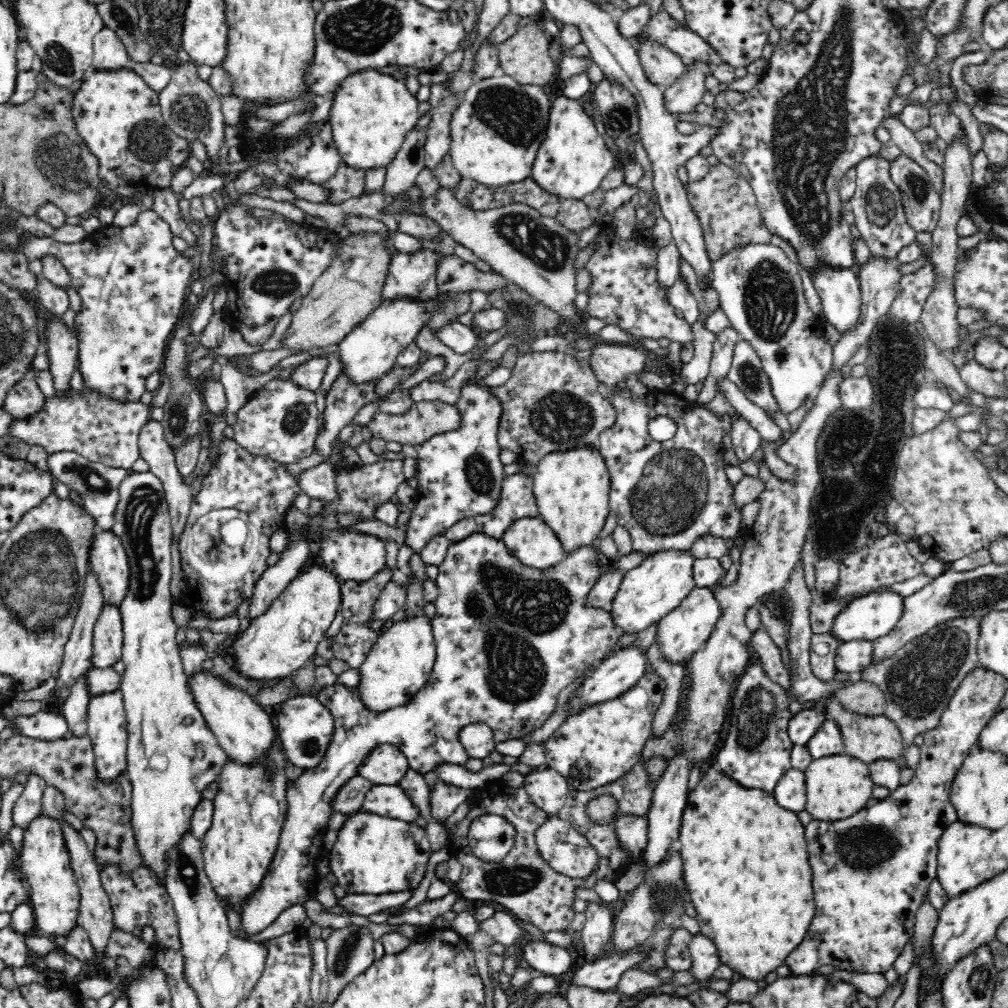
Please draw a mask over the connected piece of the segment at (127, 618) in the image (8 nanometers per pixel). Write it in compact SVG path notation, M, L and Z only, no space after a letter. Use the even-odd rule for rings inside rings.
M135 472L126 475L119 486L120 502L116 508L116 524L112 531L123 541L130 559L130 588L119 605L124 625L124 644L121 658L125 665L120 690L127 718L127 754L124 772L132 784L131 808L133 838L139 852L140 867L150 872L157 886L166 888L169 878L170 852L188 834L196 807L203 800L204 791L218 781L229 764L226 752L206 722L192 693L188 673L184 670L180 646L176 641L178 626L172 619L174 600L170 593L172 561L170 547L174 541L170 505L166 499L163 482L153 472Z

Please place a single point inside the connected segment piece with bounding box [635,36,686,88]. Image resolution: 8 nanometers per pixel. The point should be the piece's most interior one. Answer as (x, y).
(661, 66)

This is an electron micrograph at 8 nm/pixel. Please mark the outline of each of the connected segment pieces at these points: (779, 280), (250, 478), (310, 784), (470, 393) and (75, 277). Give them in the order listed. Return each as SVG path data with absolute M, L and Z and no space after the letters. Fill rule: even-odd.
M752 242L734 245L722 253L713 262L713 274L713 288L718 293L720 309L726 313L730 326L737 331L739 338L750 343L760 357L772 388L772 399L776 401L780 412L784 415L792 414L824 383L834 362L833 346L821 331L822 321L812 313L804 296L798 264L776 244Z
M223 437L218 444L218 456L213 467L201 482L201 490L192 497L183 531L178 540L178 552L182 563L182 574L185 586L179 601L193 615L199 614L209 620L226 620L237 616L236 610L242 602L246 602L253 595L256 582L268 570L268 556L272 554L270 538L274 532L284 528L286 513L293 506L294 498L302 492L299 490L295 476L288 473L286 465L272 460L267 456L248 453L234 439ZM220 508L238 508L245 512L248 523L248 537L240 550L232 554L232 558L224 556L224 541L220 539L219 528L224 523L224 516Z
M476 531L475 533L472 533L471 536L465 537L464 540L453 542L451 546L448 547L444 560L438 566L439 573L435 580L439 593L434 602L435 615L431 618L430 623L432 623L432 631L434 631L434 638L436 641L436 662L430 680L428 680L426 686L424 686L422 690L419 690L414 695L414 698L405 705L400 705L399 707L388 710L382 709L381 711L370 709L370 707L364 703L359 687L349 687L348 685L337 682L332 686L322 688L317 697L322 704L330 709L332 715L334 715L336 723L335 736L320 764L315 768L306 769L303 774L300 774L300 776L296 778L296 780L287 782L286 821L279 838L276 856L274 857L274 860L272 860L271 870L268 872L263 886L260 890L250 896L250 900L246 900L246 904L244 904L244 907L240 912L242 930L244 930L246 934L252 936L260 933L270 926L283 910L296 904L304 904L307 900L313 898L315 887L320 880L319 876L316 874L316 862L322 857L328 856L328 851L324 848L324 840L322 840L322 838L324 838L326 832L328 832L328 822L330 822L330 818L337 813L335 810L336 794L340 792L340 788L343 788L344 784L348 783L348 780L357 776L357 769L364 763L364 760L367 759L370 752L372 752L375 747L378 747L380 744L394 744L399 746L400 751L407 757L409 769L418 772L420 775L434 772L438 769L438 766L441 766L442 764L458 764L465 766L468 763L469 755L465 752L464 746L459 740L460 730L462 730L464 726L474 723L488 724L489 727L492 727L492 732L494 732L495 740L497 742L522 739L525 736L530 736L532 730L538 730L538 728L546 722L546 719L555 711L556 697L560 694L560 690L566 688L566 686L571 684L576 678L580 677L586 669L592 666L594 660L602 660L602 658L610 656L610 650L613 650L613 652L618 650L616 644L618 644L619 637L616 633L615 624L610 612L606 611L606 609L588 608L583 605L585 596L589 593L589 590L596 582L596 579L601 575L601 572L596 572L596 568L592 566L592 560L598 560L598 558L596 558L596 552L594 552L594 546L580 546L569 553L570 556L567 556L567 558L562 560L560 564L556 564L556 566L548 568L548 570L540 570L539 568L526 566L526 564L522 563L518 557L512 555L512 553L508 551L508 547L506 547L506 544L501 539L494 539L484 532Z
M474 377L466 379L455 405L460 424L455 429L434 433L416 447L418 486L405 542L414 552L419 553L432 536L444 533L458 520L488 515L500 504L506 474L500 460L502 447L498 442L503 406L496 392L494 386L478 384Z
M146 209L138 216L138 220L132 226L120 228L114 224L104 224L104 227L96 228L96 232L88 232L86 239L81 242L62 243L57 242L51 236L26 238L27 241L24 240L24 246L21 247L21 251L27 260L40 260L42 256L58 258L70 274L73 290L82 298L82 306L80 306L80 310L76 312L76 318L74 318L74 330L76 330L76 337L78 337L79 343L77 352L78 370L80 370L84 386L88 387L88 390L92 390L92 393L100 394L104 398L110 398L114 402L139 402L146 390L144 383L146 378L162 367L165 346L169 342L169 336L172 334L178 319L181 317L180 314L186 306L186 288L190 288L192 283L191 277L197 270L197 258L190 259L183 251L178 252L174 248L172 238L174 238L174 233L164 217L153 209Z

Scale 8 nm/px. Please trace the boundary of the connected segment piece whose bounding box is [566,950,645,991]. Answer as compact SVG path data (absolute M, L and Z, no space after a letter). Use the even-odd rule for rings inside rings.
M632 950L630 954L611 954L604 959L592 963L581 962L574 969L574 974L566 982L566 988L579 986L595 991L616 989L621 975L636 961L641 961L645 956L639 950Z

